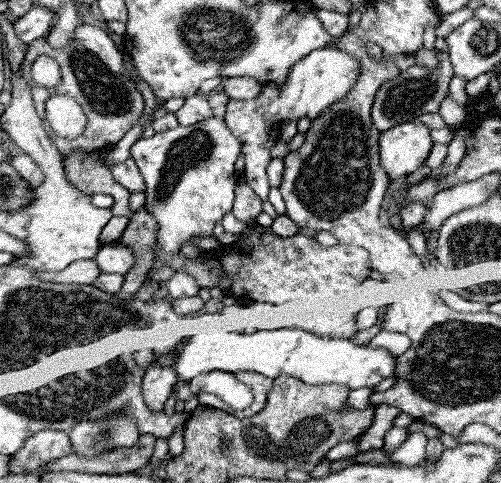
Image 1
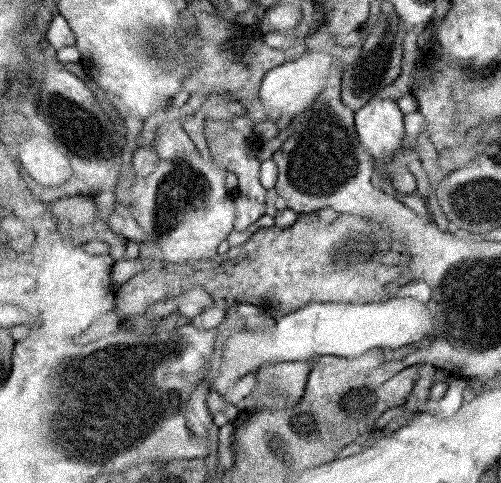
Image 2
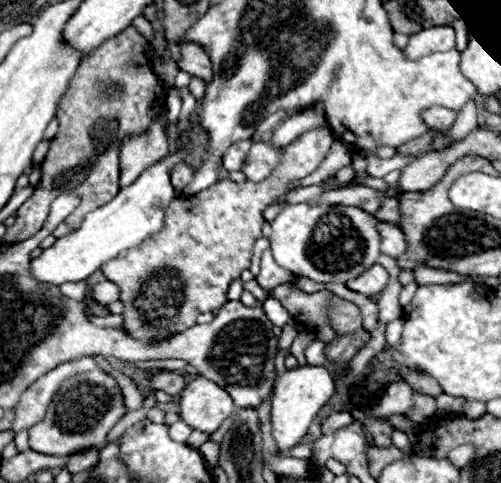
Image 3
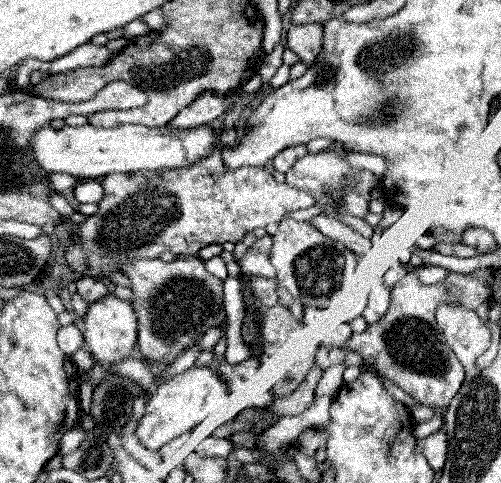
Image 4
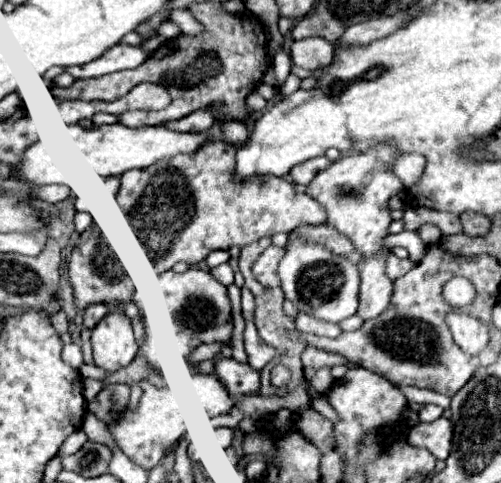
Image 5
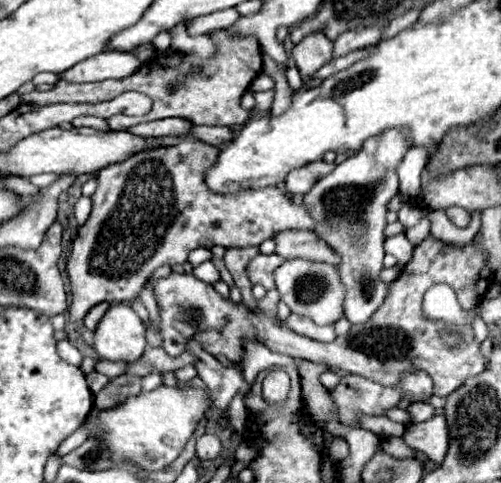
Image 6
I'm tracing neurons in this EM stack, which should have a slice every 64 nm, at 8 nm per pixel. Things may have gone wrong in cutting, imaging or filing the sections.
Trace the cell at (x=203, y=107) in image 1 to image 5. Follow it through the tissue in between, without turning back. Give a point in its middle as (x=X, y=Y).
(x=305, y=324)

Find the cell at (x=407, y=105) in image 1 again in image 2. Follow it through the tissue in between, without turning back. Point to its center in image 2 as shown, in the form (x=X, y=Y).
(x=380, y=62)

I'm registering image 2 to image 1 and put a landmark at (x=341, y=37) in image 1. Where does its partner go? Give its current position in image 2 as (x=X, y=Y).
(x=295, y=49)

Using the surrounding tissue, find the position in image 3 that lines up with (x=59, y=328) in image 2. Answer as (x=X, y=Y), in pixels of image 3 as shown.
(x=364, y=65)

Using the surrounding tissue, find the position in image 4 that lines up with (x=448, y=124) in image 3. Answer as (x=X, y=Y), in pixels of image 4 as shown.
(x=485, y=255)

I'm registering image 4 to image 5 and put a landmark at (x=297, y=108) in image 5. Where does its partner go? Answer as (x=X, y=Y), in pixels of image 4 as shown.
(x=286, y=97)

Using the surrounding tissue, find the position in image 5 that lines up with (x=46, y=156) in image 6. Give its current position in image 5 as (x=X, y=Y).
(x=39, y=169)

